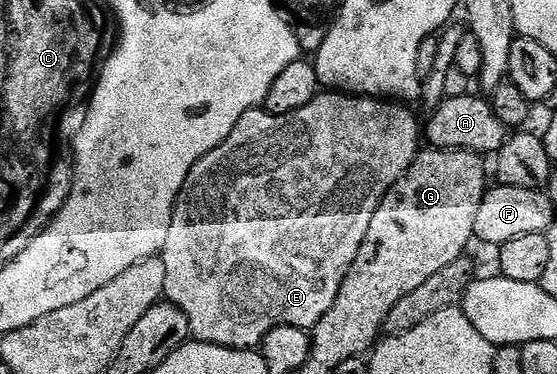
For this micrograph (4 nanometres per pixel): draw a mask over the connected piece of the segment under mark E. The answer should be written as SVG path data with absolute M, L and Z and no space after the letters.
M337 90L319 91L318 97L308 102L308 106L300 106L300 110L283 116L274 116L267 112L265 107L259 106L248 110L244 118L236 122L232 134L223 144L216 146L216 150L204 154L204 158L196 162L186 179L178 207L174 209L172 230L169 231L168 242L160 254L166 266L165 299L180 306L188 314L190 334L195 341L225 348L254 350L272 330L280 326L313 330L320 318L324 318L324 314L332 310L336 298L342 292L342 284L357 262L360 250L368 238L368 230L372 226L372 218L376 218L376 210L418 159L418 143L423 143L424 132L420 127L420 120L418 124L417 118L406 108L409 107L402 102L391 102L372 96L356 96Z

